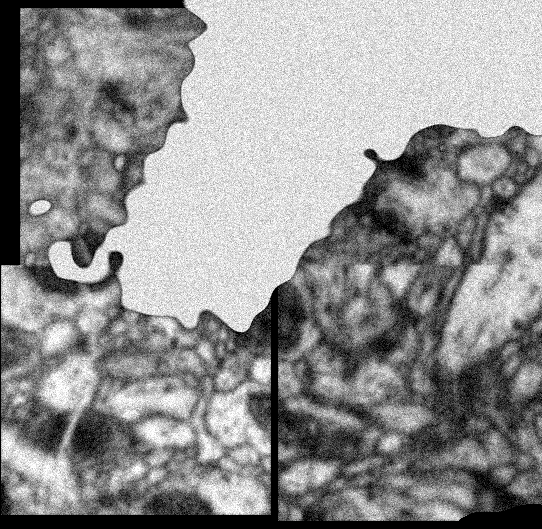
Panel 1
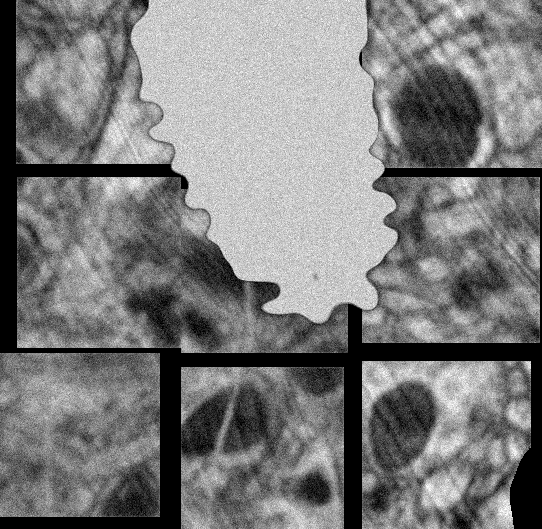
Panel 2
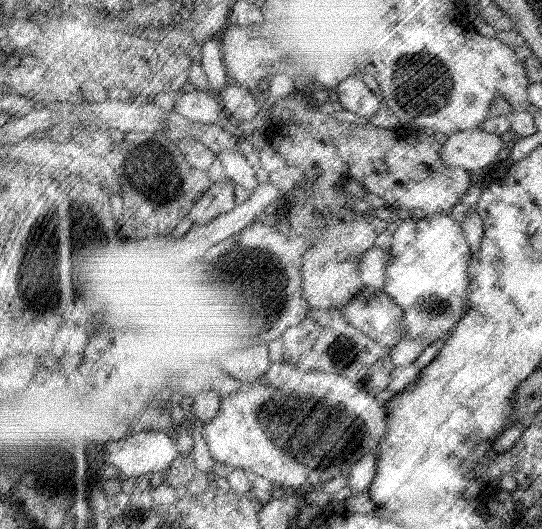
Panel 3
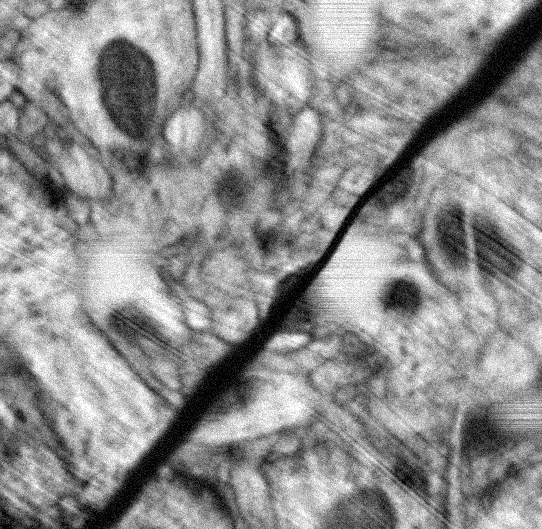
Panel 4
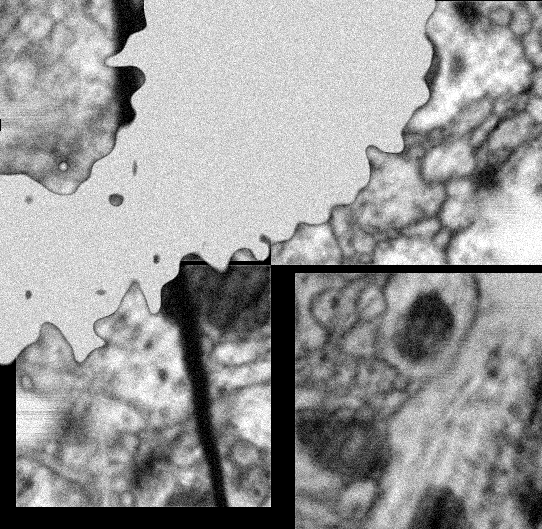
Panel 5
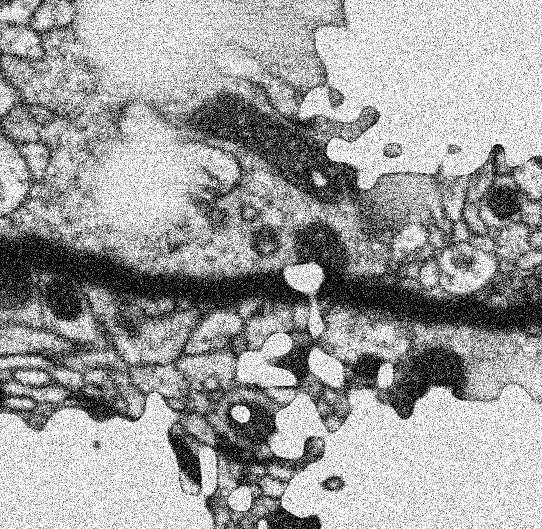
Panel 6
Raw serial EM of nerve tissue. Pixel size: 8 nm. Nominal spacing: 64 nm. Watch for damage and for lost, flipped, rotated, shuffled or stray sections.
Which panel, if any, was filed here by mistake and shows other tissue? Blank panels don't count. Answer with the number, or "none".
6

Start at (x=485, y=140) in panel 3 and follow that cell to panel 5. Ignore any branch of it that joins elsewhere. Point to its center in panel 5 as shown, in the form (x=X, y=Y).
(x=454, y=161)

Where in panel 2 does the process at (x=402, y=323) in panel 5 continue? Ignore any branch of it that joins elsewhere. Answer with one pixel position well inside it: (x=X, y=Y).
(x=84, y=62)

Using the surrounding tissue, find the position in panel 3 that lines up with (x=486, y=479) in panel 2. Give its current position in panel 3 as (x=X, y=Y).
(x=518, y=146)

